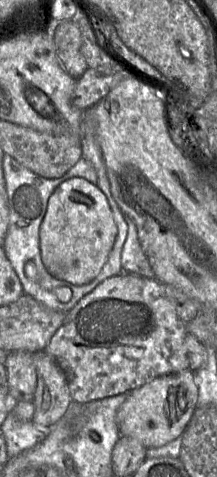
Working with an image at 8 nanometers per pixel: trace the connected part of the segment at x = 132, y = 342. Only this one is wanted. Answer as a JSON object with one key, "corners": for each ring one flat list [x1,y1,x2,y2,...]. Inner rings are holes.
{"corners":[[123,273,104,280,67,312,63,324,53,335,44,351,51,355,63,370,72,400,76,402,89,402,120,395,122,393,129,393,157,377,190,369,185,346,186,334,186,324,178,317,174,305,167,298,164,284,160,283,155,278,148,279,139,275]]}

